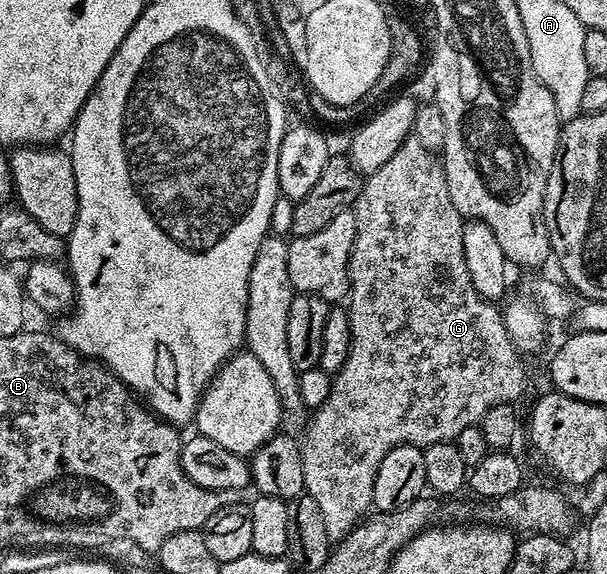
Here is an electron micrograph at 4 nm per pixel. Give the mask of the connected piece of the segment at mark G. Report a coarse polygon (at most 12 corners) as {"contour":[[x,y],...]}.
{"contour":[[413,135],[356,198],[352,346],[302,436],[332,539],[399,445],[524,393]]}

